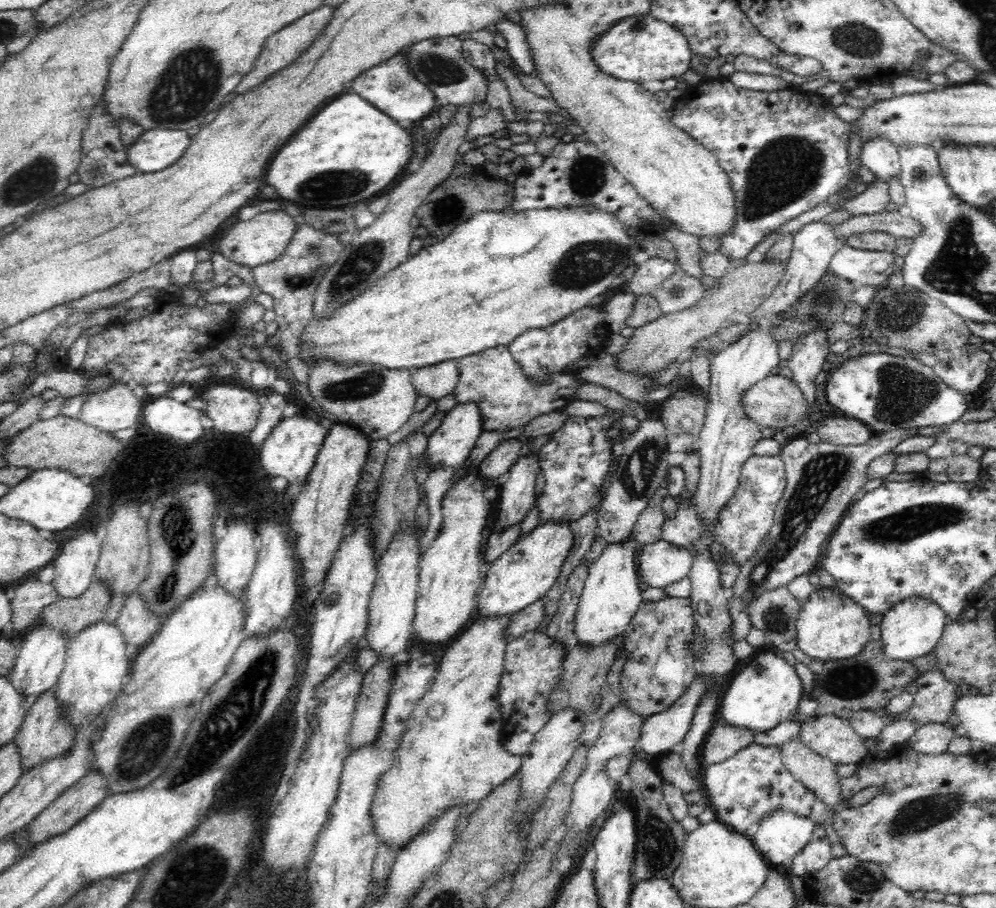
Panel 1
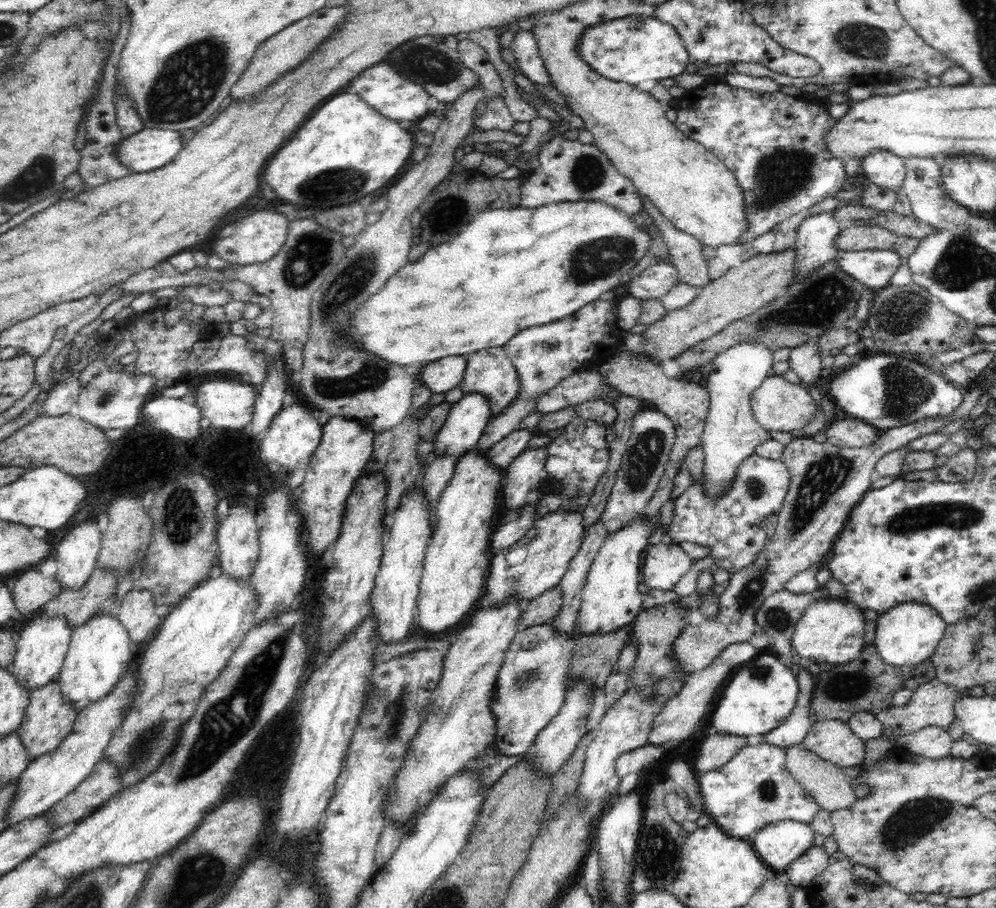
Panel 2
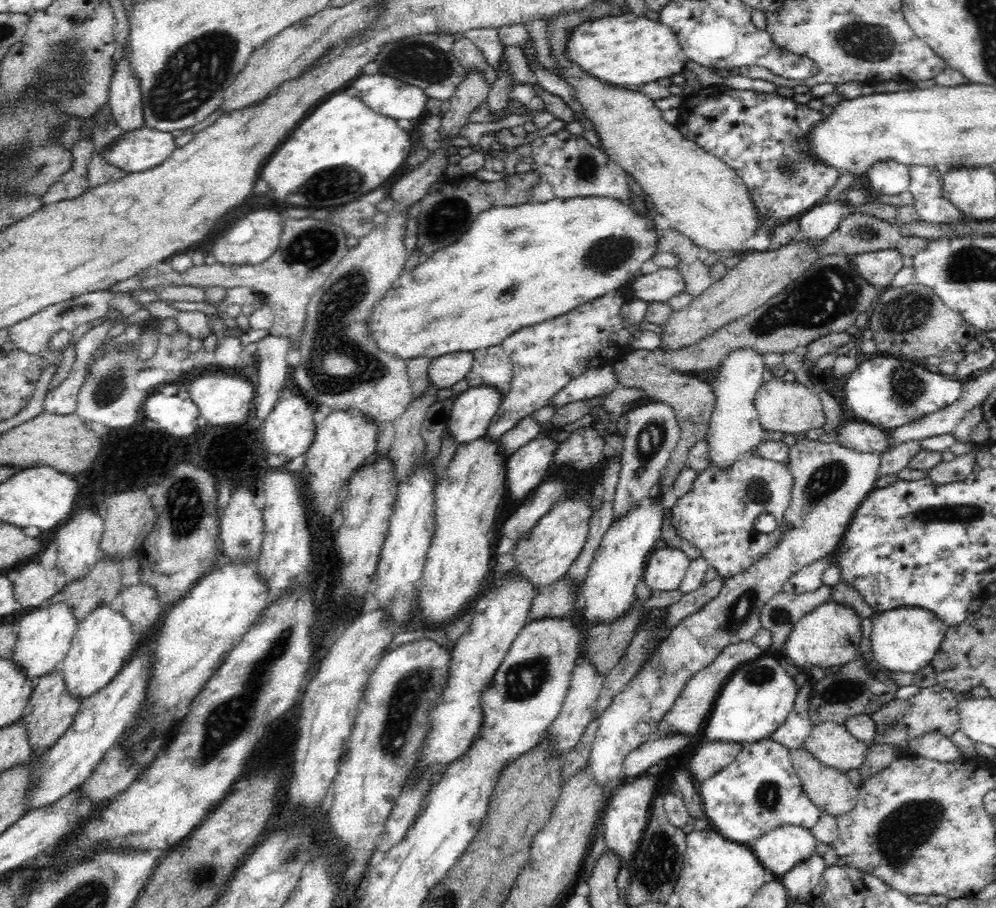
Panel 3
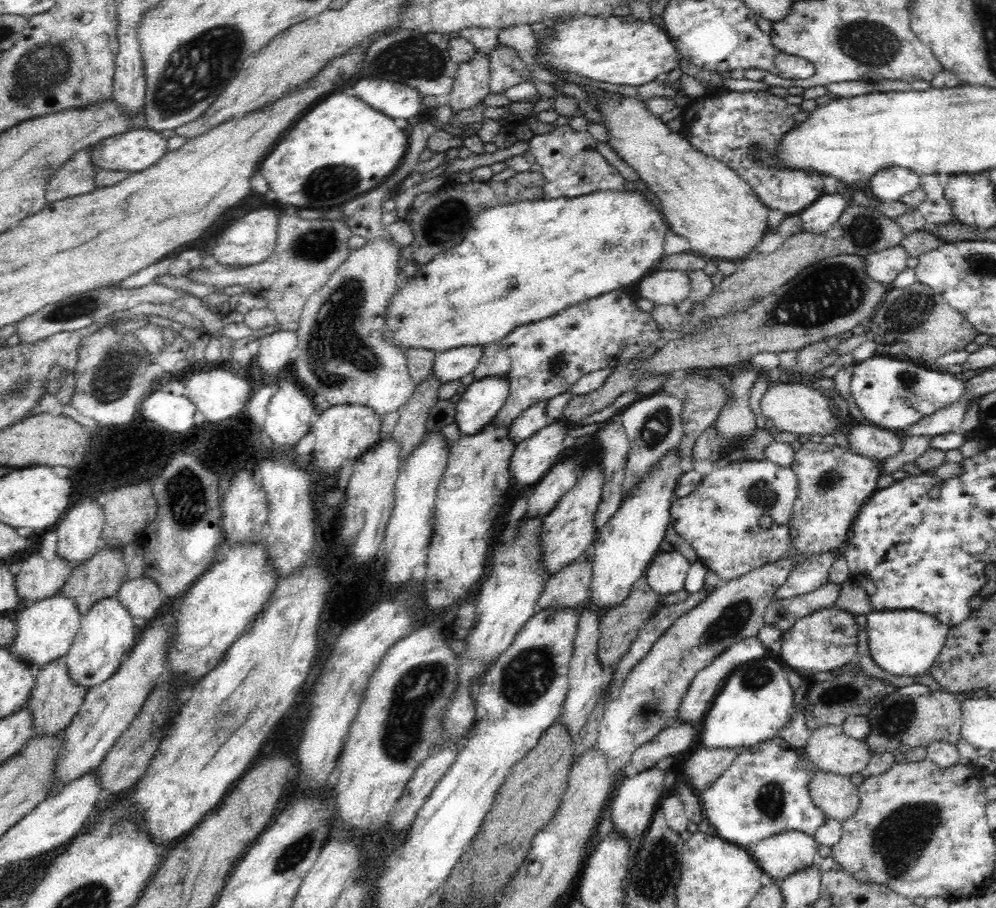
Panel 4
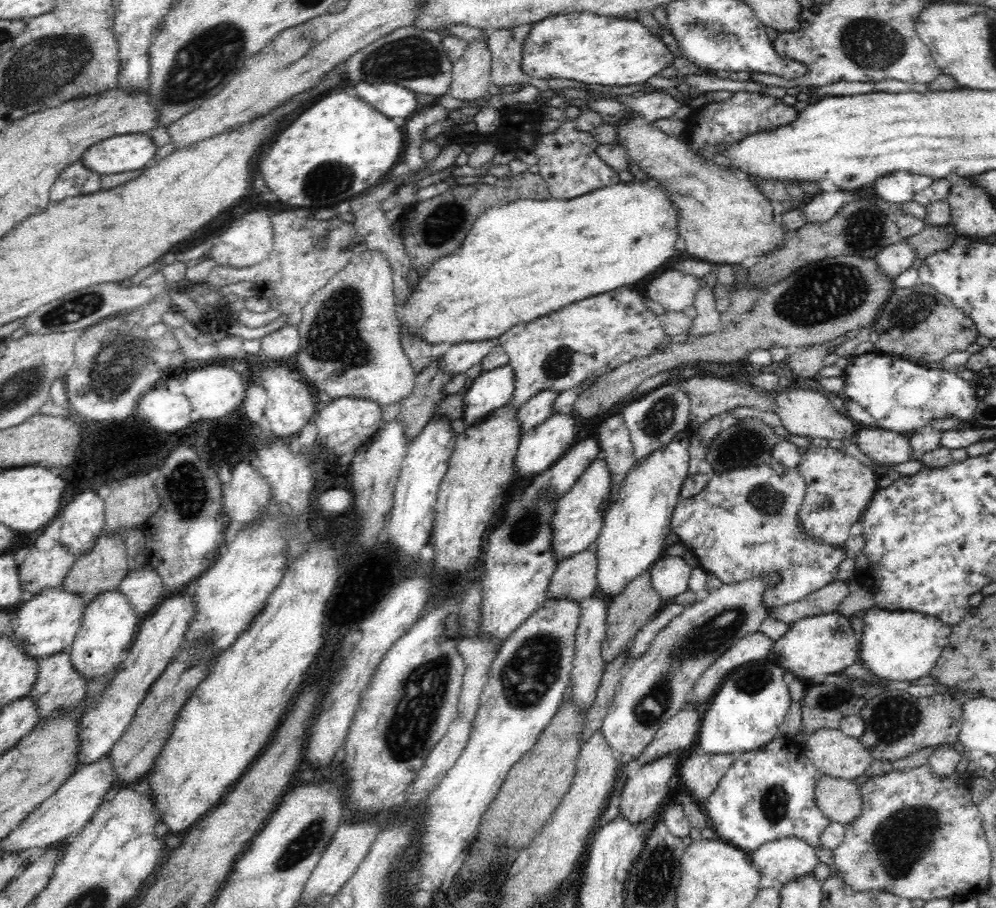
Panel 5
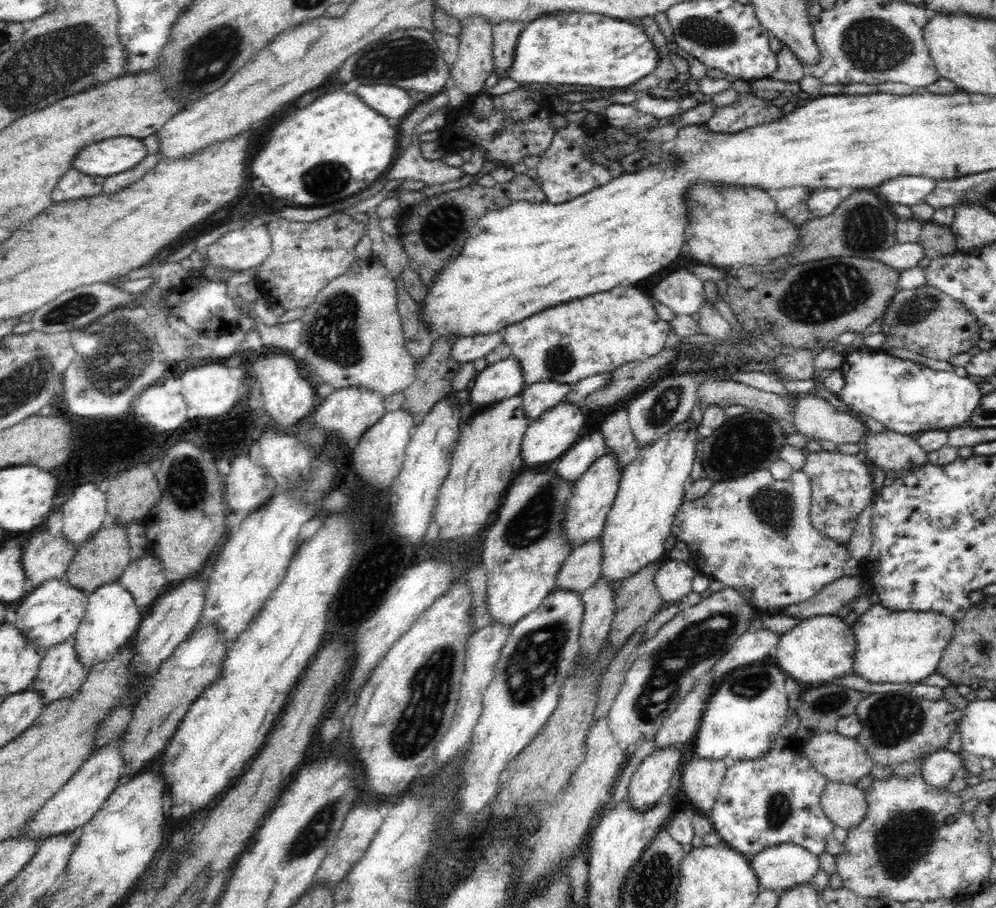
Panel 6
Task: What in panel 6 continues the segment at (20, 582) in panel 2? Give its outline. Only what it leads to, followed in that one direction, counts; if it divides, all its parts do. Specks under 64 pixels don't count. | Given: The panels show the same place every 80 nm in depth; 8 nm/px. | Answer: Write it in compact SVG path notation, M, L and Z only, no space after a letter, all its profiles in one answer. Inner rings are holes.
M45 526L37 530L28 546L24 544L22 556L24 574L34 588L47 580L64 578L78 547L62 533L52 536Z

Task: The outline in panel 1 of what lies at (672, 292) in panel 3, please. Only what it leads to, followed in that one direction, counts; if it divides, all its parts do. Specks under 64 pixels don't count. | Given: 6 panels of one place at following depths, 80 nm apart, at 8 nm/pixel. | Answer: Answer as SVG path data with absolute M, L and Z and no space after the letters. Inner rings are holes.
M649 257L646 262L636 264L636 269L632 269L633 277L627 280L626 288L637 296L642 294L652 295L656 288L664 284L668 276L674 274L677 270L674 262L668 262L662 258Z

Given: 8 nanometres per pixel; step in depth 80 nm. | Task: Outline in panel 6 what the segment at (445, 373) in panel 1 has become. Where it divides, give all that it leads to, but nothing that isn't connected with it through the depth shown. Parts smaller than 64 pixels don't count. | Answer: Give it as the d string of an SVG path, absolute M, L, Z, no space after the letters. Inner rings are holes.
M503 331L496 334L480 334L480 336L458 337L452 346L452 357L458 361L458 366L466 362L474 362L494 350L504 341Z

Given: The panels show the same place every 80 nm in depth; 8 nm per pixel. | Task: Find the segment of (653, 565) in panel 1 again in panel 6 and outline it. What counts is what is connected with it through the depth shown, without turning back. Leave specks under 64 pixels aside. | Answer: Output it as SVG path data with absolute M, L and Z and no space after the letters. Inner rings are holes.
M664 558L654 578L656 588L666 604L678 604L682 596L692 592L692 578L696 570L682 560Z

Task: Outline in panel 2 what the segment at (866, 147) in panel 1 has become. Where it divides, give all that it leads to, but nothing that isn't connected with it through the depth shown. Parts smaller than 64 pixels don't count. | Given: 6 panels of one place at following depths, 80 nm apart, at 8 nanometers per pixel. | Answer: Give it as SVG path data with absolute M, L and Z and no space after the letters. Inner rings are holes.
M874 150L862 160L861 167L870 183L890 191L903 189L906 179L904 160L889 150Z

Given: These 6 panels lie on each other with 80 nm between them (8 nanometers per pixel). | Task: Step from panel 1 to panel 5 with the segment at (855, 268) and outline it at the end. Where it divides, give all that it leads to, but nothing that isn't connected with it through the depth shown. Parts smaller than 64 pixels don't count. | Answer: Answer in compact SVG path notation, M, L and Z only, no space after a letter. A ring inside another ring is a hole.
M903 240L886 246L873 260L884 275L895 279L901 272L910 269L916 259L915 251Z

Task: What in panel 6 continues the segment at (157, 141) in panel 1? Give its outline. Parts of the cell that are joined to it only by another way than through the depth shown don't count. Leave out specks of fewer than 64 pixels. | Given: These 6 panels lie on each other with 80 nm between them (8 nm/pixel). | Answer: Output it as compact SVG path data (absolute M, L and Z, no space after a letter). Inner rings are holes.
M118 136L83 148L72 159L71 168L88 176L112 176L136 166L146 156L142 138Z

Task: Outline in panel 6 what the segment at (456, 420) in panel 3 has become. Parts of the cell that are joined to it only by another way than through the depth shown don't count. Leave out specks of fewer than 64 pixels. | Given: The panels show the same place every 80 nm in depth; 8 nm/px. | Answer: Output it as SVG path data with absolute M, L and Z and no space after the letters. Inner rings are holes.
M510 355L477 372L467 390L467 395L470 396L476 412L506 397L520 394L522 386L524 386L522 365L518 363L516 357Z

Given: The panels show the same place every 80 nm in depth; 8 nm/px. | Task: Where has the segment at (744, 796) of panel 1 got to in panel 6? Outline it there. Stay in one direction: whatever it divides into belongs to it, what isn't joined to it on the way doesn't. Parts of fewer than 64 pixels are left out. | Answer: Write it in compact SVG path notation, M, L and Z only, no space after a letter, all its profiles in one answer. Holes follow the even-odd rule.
M797 736L777 739L777 746L762 758L729 762L720 786L710 820L714 830L728 847L748 857L774 844L797 844L808 852L820 856L826 852L826 838L834 830L834 823L821 806L822 794L829 780L820 774L803 751L804 740Z

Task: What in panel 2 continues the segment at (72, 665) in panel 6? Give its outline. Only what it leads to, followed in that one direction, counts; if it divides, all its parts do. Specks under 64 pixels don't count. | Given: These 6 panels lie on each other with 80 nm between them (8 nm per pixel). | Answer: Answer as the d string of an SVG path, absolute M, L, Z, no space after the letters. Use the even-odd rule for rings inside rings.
M58 678L48 682L44 688L38 688L31 692L29 706L25 710L24 718L17 732L26 747L28 759L32 762L62 744L62 740L72 732L77 714L75 707L63 696L61 682Z

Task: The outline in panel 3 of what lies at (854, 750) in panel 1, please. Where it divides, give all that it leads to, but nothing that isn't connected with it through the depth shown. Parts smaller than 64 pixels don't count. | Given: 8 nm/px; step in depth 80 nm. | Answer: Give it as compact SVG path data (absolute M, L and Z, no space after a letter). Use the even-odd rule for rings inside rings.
M821 723L813 726L803 748L822 764L848 772L864 764L871 745L854 738L844 725Z

